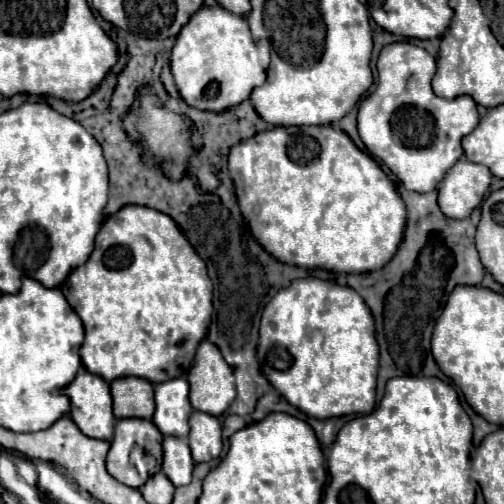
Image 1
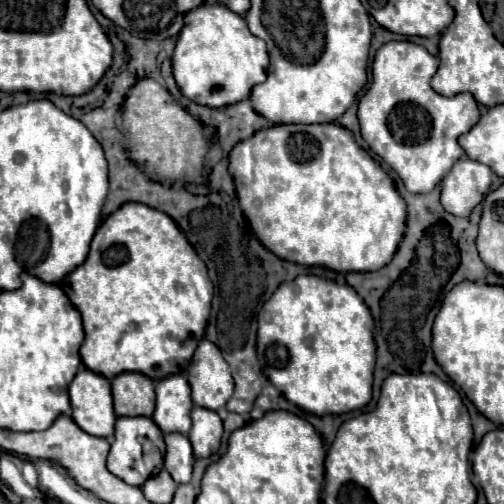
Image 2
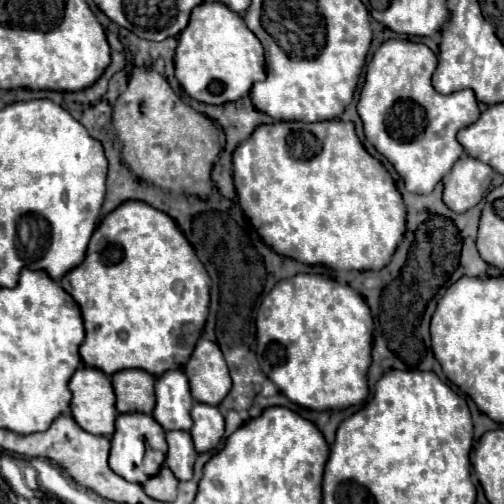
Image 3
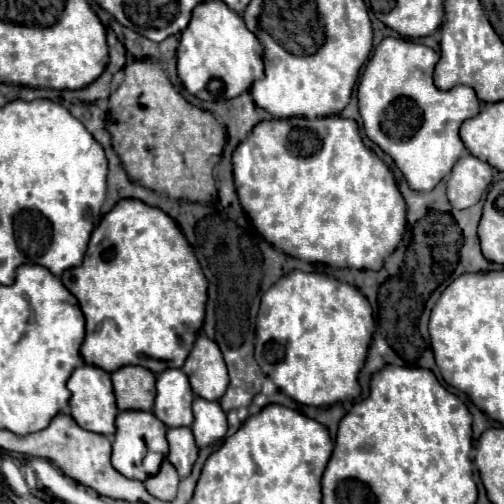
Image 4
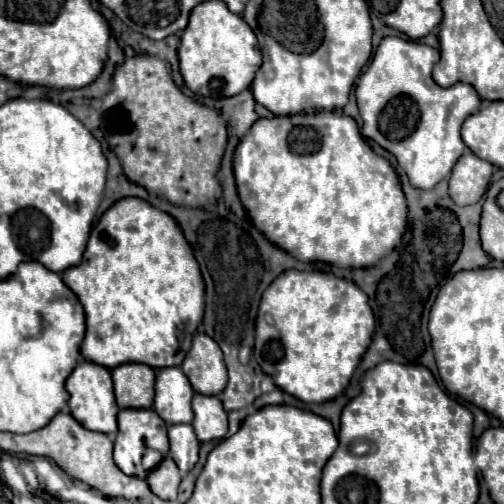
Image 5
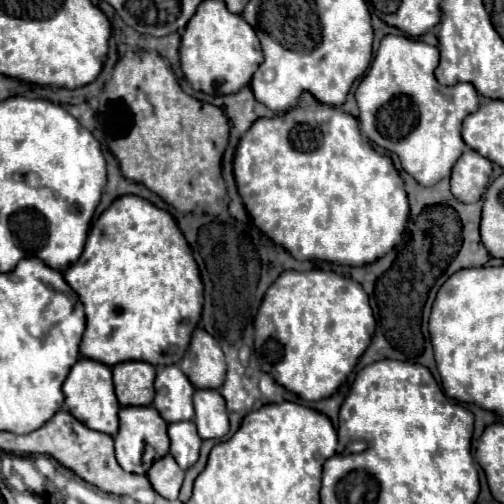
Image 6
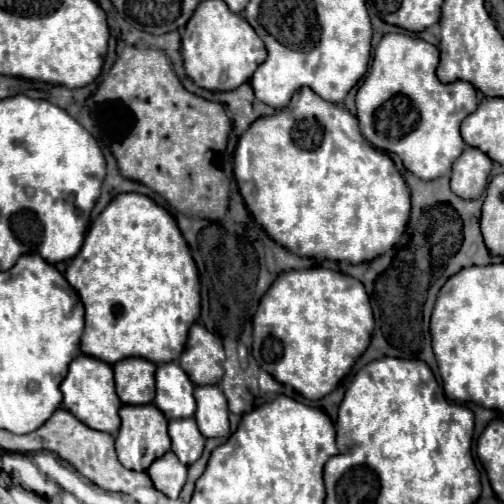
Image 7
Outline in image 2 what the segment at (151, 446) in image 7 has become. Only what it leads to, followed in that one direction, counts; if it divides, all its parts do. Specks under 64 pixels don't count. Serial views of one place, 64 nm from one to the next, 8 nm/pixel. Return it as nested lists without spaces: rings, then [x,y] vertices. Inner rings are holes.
[[[118,418],[114,444],[108,454],[108,470],[130,486],[142,486],[144,478],[132,468],[132,462],[142,456],[140,440],[148,438],[154,446],[164,448],[162,430],[152,422],[152,418]]]

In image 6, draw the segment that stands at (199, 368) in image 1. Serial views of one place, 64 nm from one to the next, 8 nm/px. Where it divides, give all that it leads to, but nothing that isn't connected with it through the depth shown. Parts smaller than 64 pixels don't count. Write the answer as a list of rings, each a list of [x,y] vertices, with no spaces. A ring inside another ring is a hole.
[[[198,328],[192,336],[190,348],[180,362],[182,372],[192,380],[194,388],[220,388],[226,378],[226,362],[220,344]]]

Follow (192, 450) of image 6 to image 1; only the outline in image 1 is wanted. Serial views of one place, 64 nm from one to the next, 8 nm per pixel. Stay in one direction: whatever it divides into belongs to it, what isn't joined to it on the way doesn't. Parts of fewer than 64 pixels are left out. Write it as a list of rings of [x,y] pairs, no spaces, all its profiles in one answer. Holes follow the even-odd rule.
[[[176,436],[164,438],[164,452],[162,452],[162,472],[174,486],[186,486],[192,478],[194,460],[188,448],[188,442]]]

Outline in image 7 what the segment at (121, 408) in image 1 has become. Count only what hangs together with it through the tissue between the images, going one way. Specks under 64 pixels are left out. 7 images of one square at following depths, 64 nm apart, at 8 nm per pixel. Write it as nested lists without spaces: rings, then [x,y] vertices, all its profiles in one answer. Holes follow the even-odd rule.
[[[126,358],[114,366],[116,394],[122,404],[150,404],[154,400],[156,366],[144,358]]]

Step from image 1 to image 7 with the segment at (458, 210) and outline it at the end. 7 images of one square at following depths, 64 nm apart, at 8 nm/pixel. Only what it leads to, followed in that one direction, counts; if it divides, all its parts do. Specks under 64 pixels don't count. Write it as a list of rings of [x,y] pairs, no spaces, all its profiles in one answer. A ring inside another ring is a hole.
[[[468,146],[452,166],[452,192],[464,200],[482,196],[492,172],[492,160],[478,148]]]

